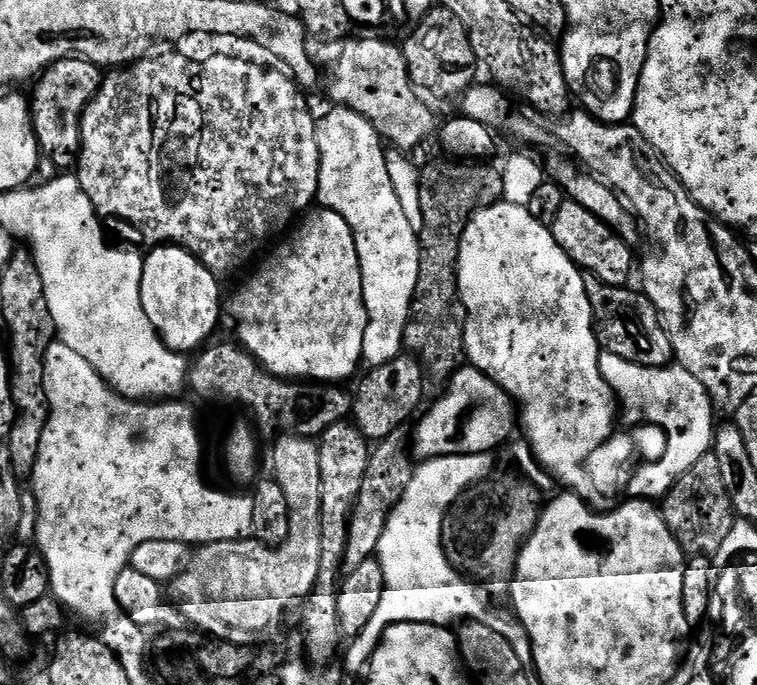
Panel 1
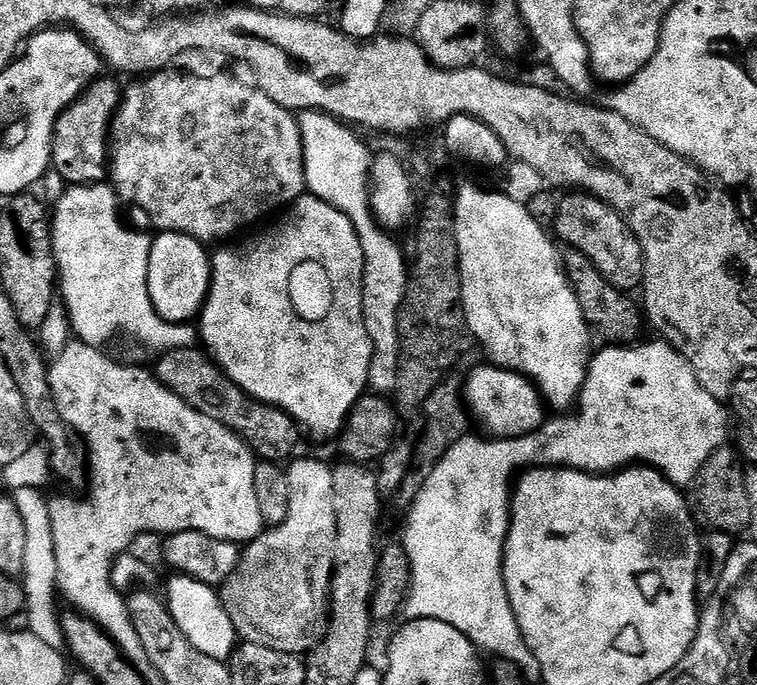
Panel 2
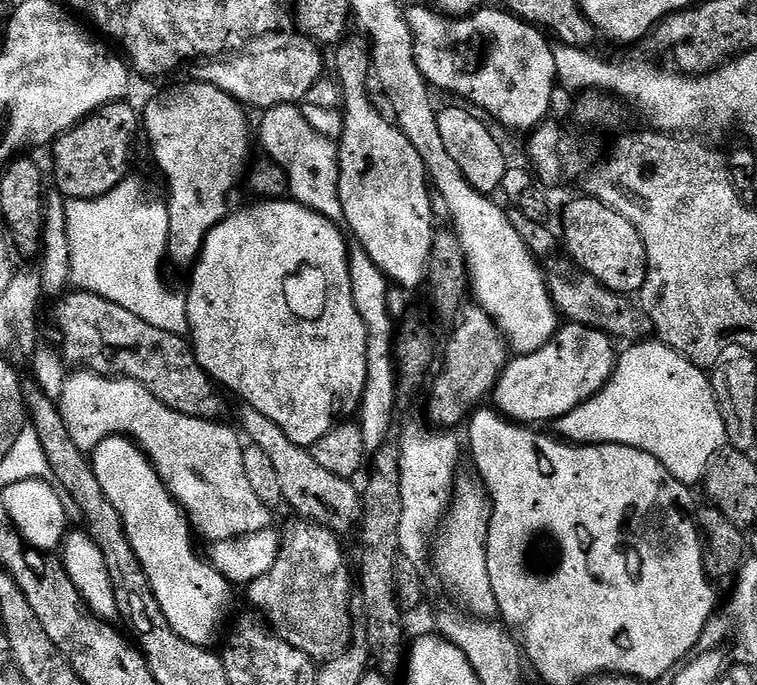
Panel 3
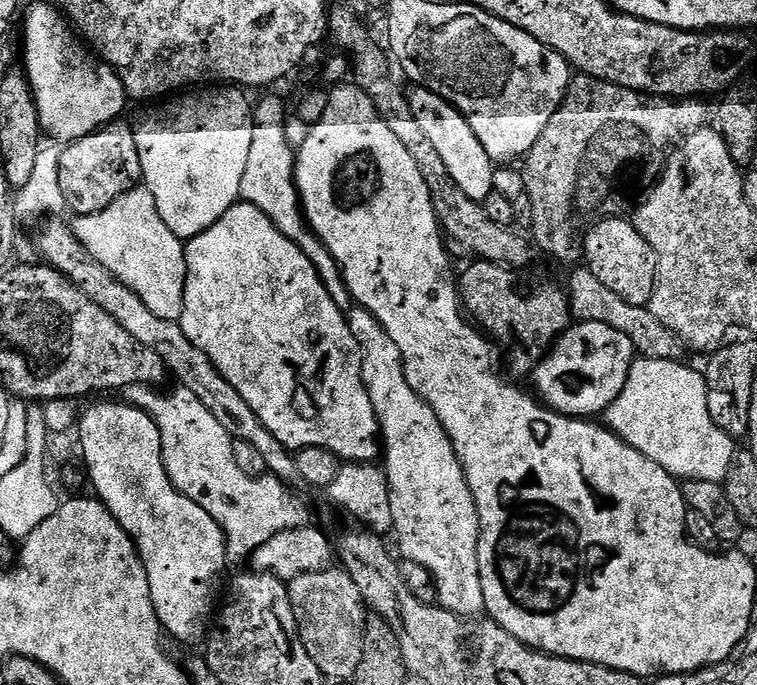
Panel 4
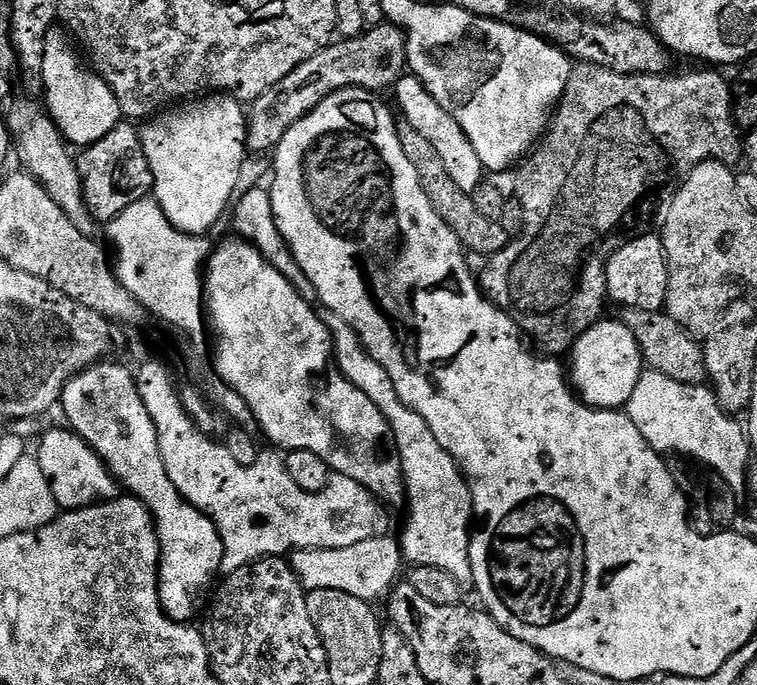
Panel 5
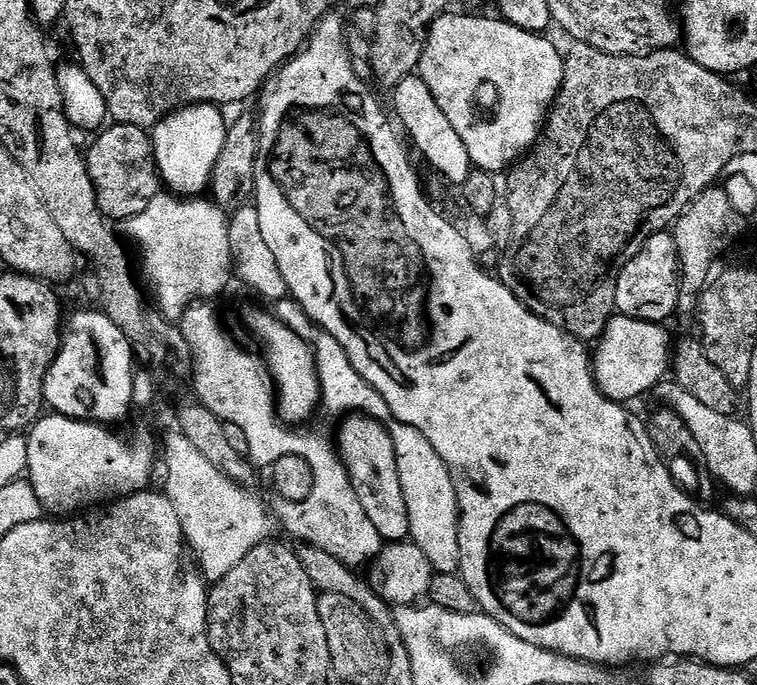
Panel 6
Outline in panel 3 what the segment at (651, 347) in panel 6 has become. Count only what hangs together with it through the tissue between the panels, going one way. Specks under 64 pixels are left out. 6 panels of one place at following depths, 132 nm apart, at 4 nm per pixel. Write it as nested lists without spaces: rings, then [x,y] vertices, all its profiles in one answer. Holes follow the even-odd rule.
[[[565,323],[557,331],[555,337],[547,344],[543,344],[537,352],[516,356],[509,359],[508,363],[504,365],[504,370],[494,385],[495,411],[524,426],[540,426],[536,424],[542,423],[543,420],[555,422],[604,389],[605,384],[612,377],[612,371],[616,368],[617,359],[617,345],[605,332],[600,332],[597,328],[587,328],[581,324]]]

